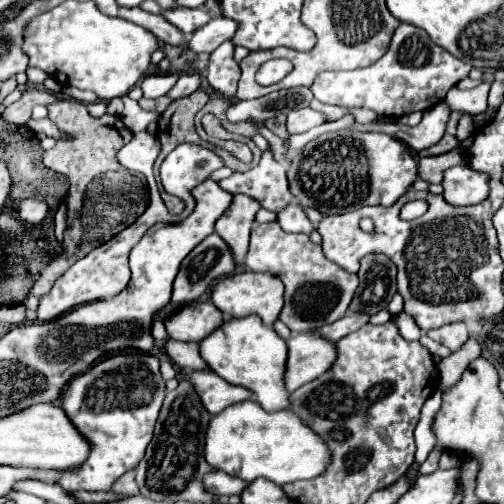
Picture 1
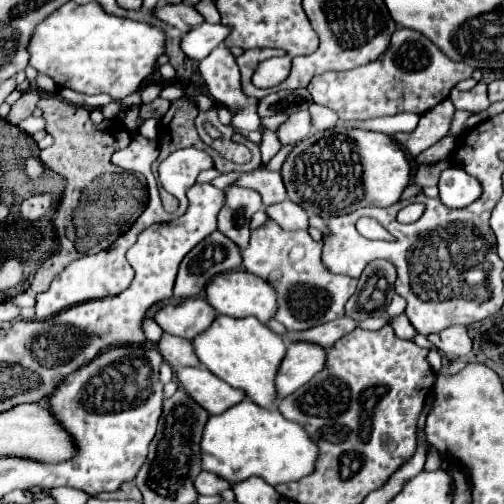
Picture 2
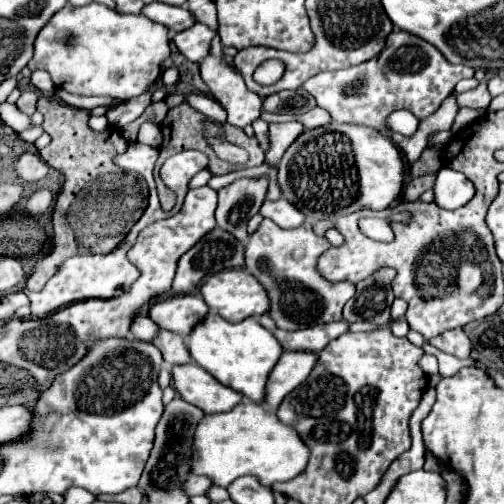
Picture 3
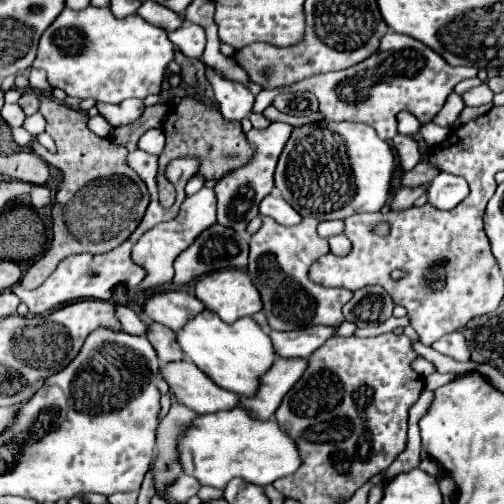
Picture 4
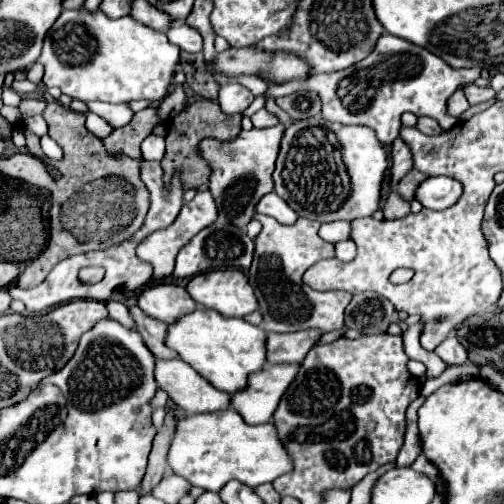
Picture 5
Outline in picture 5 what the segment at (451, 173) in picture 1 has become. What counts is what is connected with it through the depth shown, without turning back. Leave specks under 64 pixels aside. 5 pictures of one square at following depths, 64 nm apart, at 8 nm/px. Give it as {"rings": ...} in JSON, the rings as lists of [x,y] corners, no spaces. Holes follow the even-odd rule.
{"rings":[[[436,176],[426,178],[418,188],[414,198],[430,210],[444,210],[452,206],[462,194],[462,184],[448,178],[448,176]]]}

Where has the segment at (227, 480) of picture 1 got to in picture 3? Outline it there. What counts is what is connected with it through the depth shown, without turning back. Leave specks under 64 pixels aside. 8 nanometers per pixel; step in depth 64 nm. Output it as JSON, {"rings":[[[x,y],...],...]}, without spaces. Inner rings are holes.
{"rings":[[[190,476],[184,482],[184,494],[188,496],[196,496],[196,494],[204,494],[208,488],[212,486],[212,482],[208,478],[200,478],[200,476]]]}

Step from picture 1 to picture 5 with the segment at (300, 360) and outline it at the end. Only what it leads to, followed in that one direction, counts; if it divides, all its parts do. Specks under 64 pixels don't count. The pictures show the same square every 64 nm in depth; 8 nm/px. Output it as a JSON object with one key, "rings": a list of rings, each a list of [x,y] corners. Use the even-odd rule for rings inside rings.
{"rings":[[[276,364],[248,376],[246,392],[232,394],[232,408],[244,416],[246,424],[270,422],[284,390],[294,380],[298,364]]]}

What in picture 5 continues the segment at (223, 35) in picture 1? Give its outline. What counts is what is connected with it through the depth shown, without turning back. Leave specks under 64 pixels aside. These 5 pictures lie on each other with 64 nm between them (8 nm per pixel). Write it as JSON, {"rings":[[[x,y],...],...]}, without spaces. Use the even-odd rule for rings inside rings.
{"rings":[[[184,22],[172,24],[172,28],[166,32],[166,36],[172,44],[176,44],[184,52],[200,52],[202,50],[202,36],[198,34],[198,30],[190,28]]]}

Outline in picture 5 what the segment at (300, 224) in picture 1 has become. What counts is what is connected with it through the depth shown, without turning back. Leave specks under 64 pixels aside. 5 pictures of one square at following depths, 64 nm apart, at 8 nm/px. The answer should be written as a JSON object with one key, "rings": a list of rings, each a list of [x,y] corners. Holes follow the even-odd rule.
{"rings":[[[270,192],[270,194],[262,196],[256,210],[260,214],[268,214],[268,216],[276,218],[282,224],[294,224],[296,218],[298,218],[298,214],[276,192]]]}

